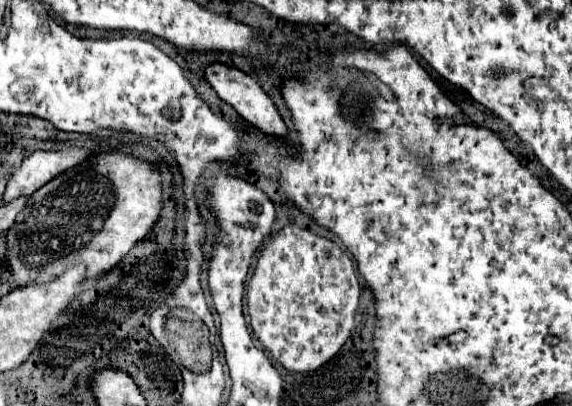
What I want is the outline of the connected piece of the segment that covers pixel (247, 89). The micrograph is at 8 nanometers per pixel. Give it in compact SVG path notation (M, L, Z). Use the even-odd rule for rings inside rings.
M214 63L206 69L206 79L212 85L212 89L218 93L218 97L222 101L226 101L228 105L232 105L248 123L252 123L254 127L258 127L266 135L278 135L278 137L288 135L288 127L286 127L280 111L276 109L276 105L268 97L268 93L252 77L248 77L244 71L230 67L230 65L224 65L224 63Z

